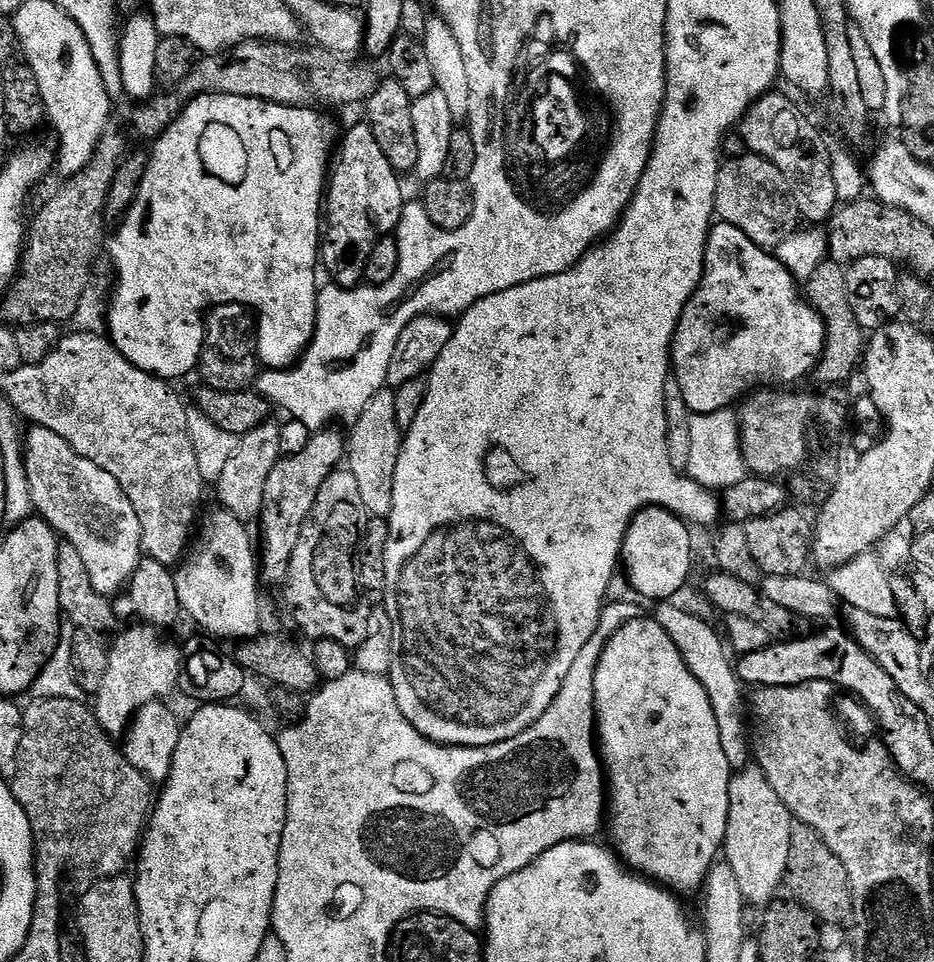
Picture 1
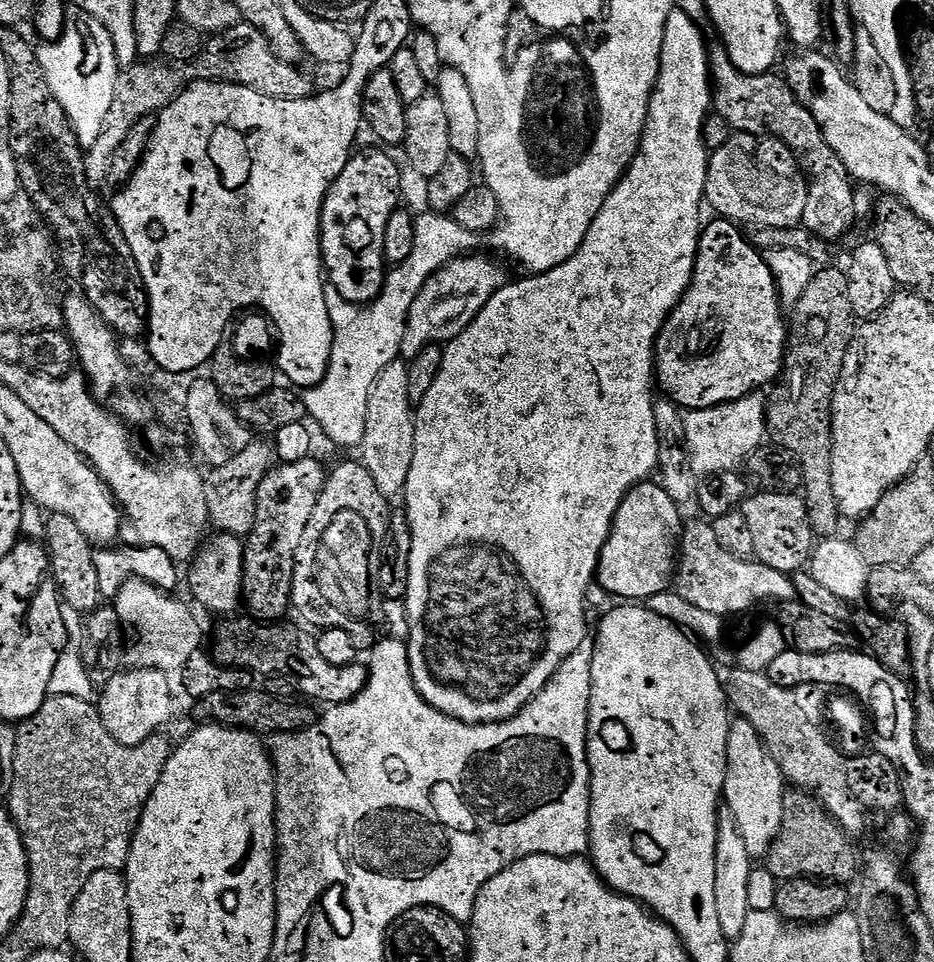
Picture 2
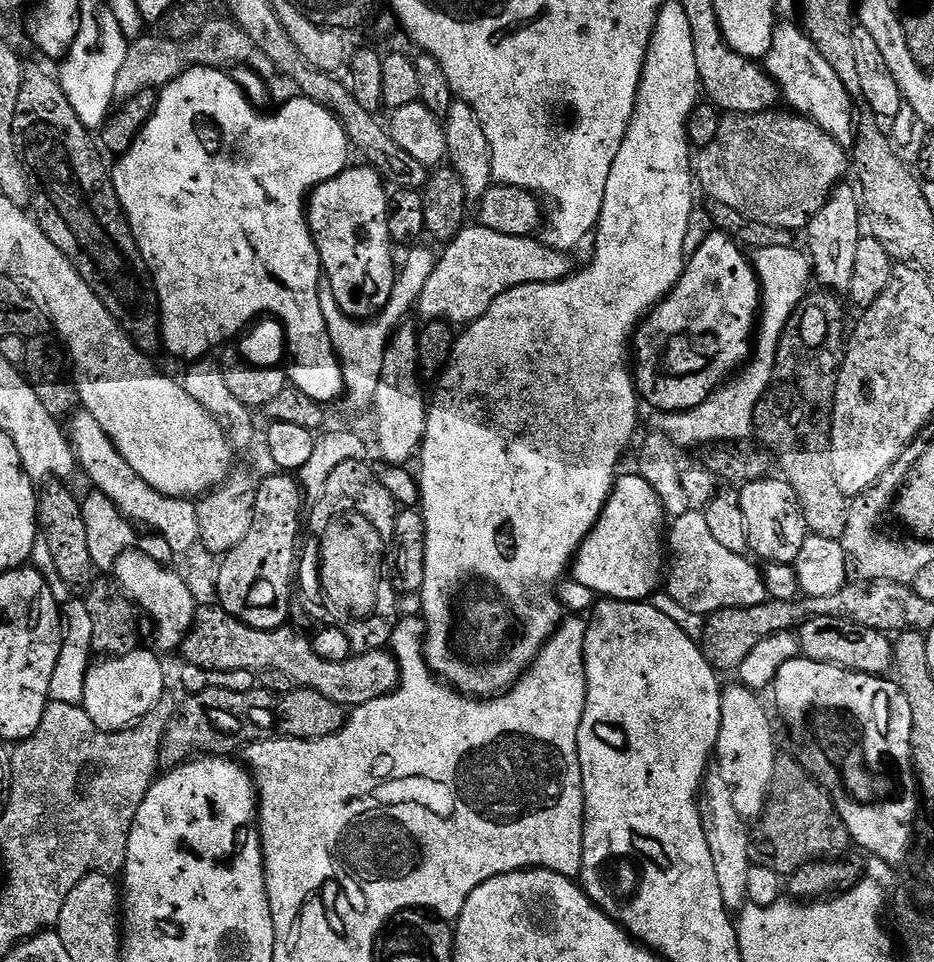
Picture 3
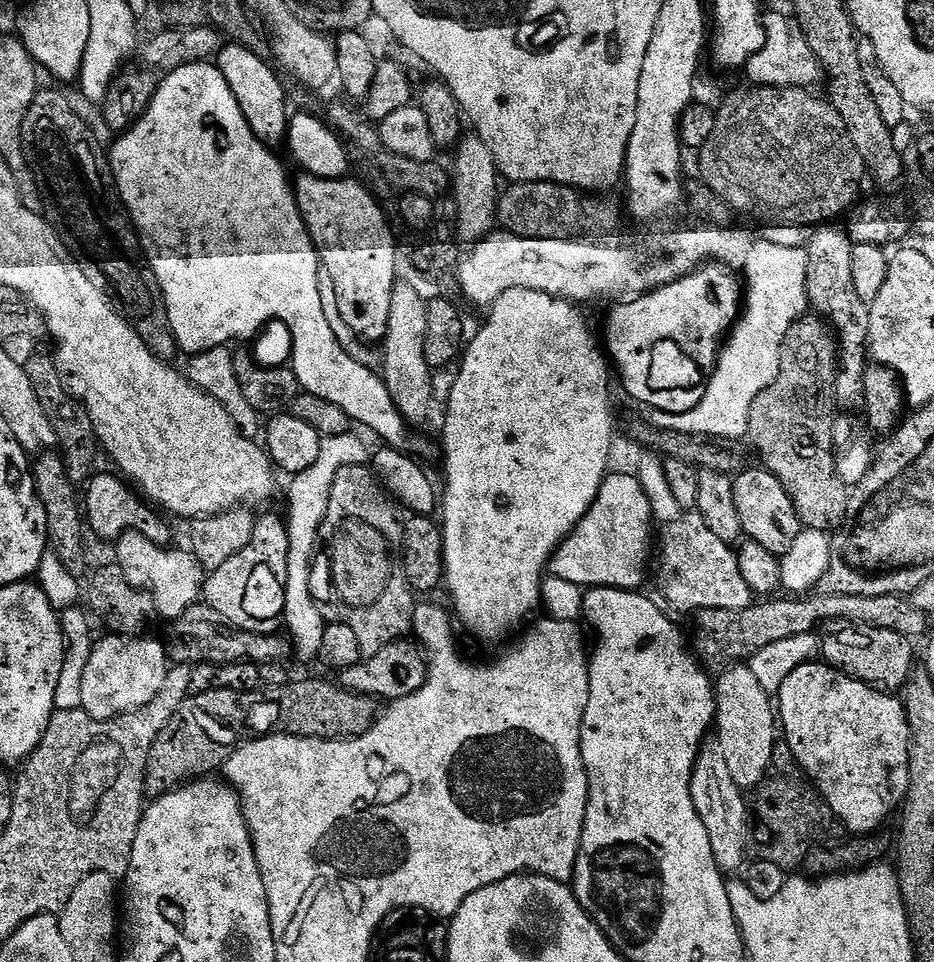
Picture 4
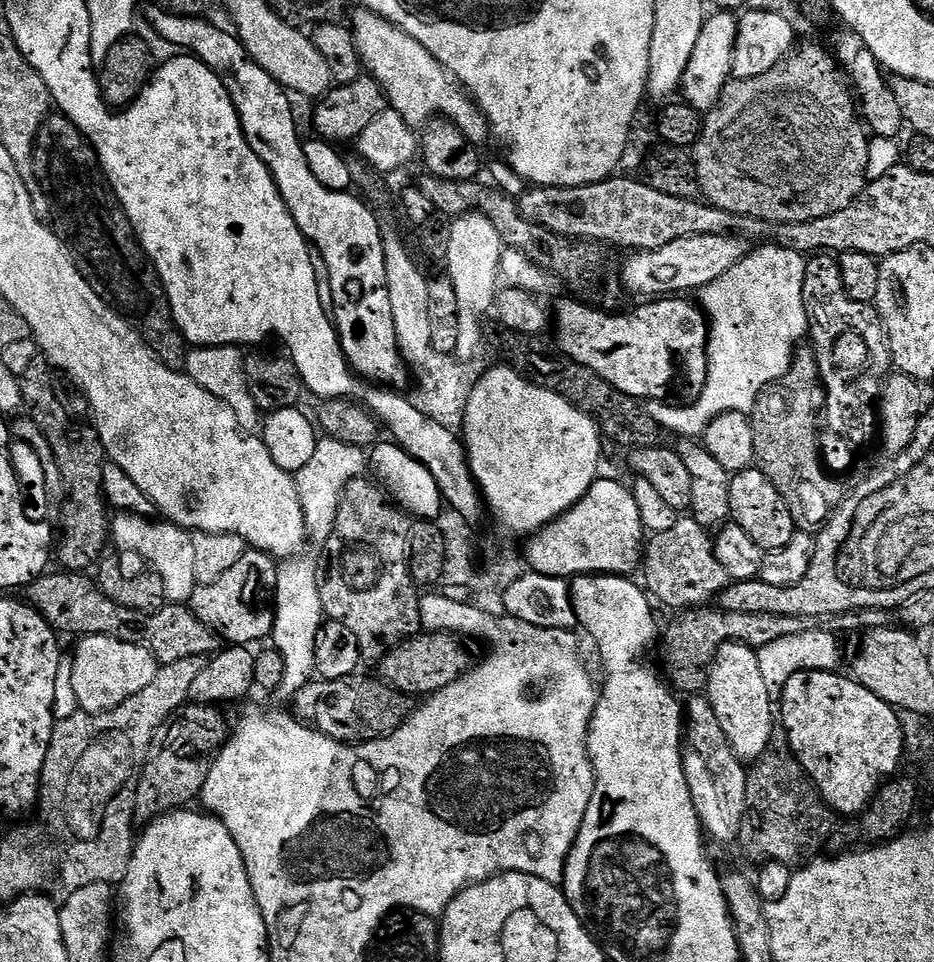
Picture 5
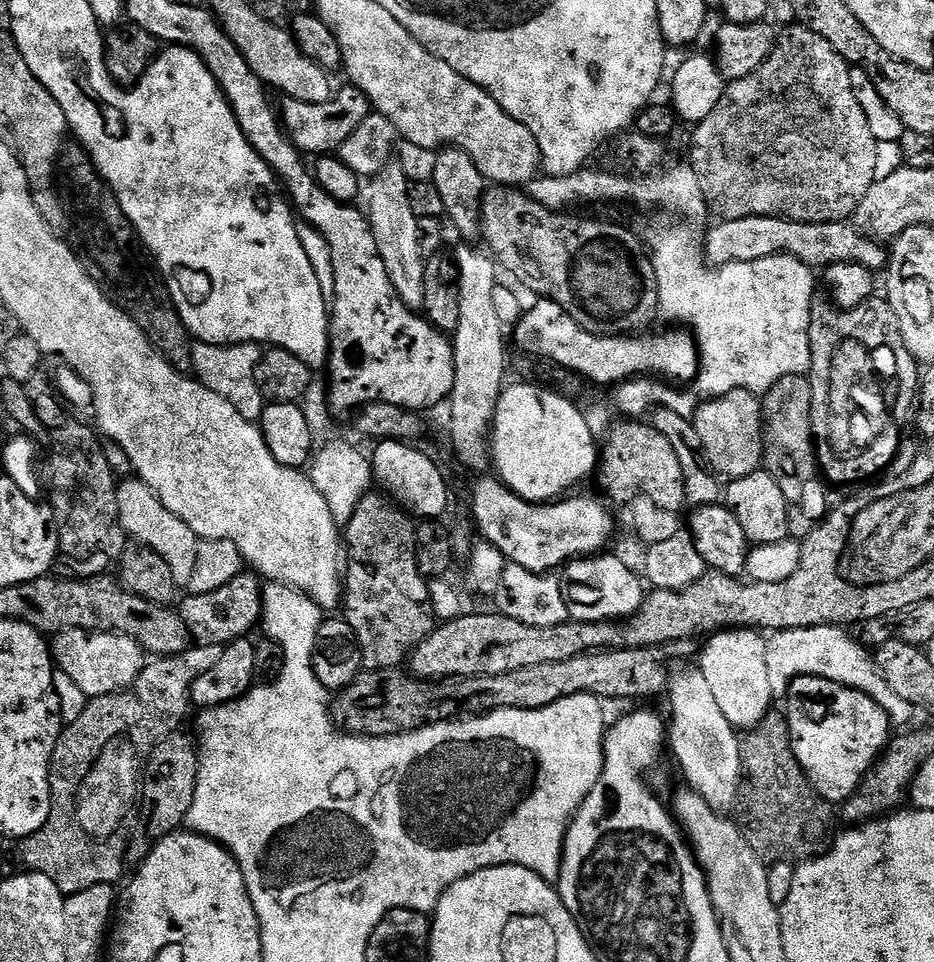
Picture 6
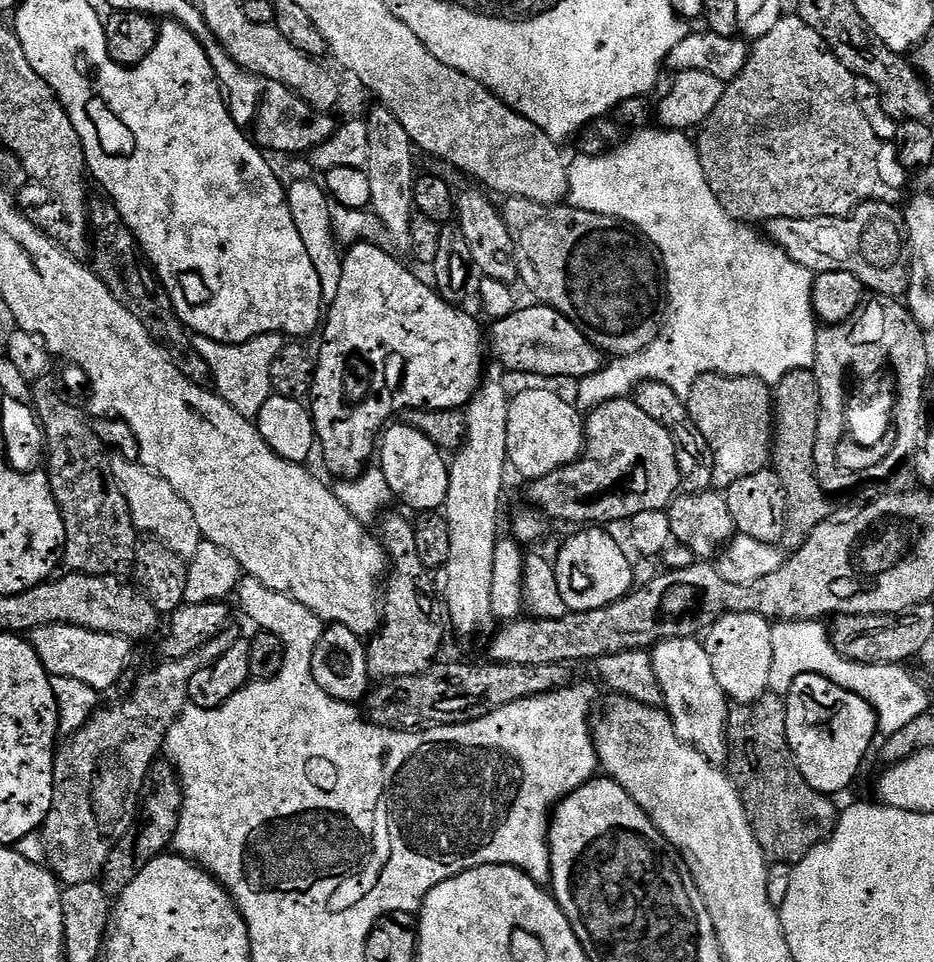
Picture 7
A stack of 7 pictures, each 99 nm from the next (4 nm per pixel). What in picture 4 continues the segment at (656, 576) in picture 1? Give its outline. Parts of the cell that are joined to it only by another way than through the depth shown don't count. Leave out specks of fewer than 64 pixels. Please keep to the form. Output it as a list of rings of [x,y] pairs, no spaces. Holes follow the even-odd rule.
[[[630,472],[607,473],[590,510],[553,554],[551,575],[581,588],[639,589],[650,556],[652,524],[649,498],[640,480]]]

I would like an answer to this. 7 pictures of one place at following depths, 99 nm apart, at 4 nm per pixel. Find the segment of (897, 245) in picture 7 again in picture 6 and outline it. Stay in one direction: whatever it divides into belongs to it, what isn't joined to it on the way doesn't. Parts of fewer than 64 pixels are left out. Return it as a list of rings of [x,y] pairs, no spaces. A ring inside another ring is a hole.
[[[751,216],[737,220],[720,220],[703,237],[702,255],[705,261],[712,266],[733,264],[734,262],[758,262],[762,258],[771,256],[792,256],[813,270],[823,270],[834,262],[858,262],[867,268],[879,270],[887,265],[889,257],[889,253],[881,241],[870,239],[853,227],[851,223],[803,224],[793,220],[783,220],[781,216]]]

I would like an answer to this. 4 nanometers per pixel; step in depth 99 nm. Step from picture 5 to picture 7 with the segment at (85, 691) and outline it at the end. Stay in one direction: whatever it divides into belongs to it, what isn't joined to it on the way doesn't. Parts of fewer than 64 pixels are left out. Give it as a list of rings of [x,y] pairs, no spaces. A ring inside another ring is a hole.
[[[51,624],[35,628],[30,633],[30,639],[49,676],[74,678],[78,682],[86,682],[86,686],[95,688],[100,694],[104,694],[107,688],[114,687],[123,678],[134,648],[133,641],[126,636],[95,632],[69,624]]]

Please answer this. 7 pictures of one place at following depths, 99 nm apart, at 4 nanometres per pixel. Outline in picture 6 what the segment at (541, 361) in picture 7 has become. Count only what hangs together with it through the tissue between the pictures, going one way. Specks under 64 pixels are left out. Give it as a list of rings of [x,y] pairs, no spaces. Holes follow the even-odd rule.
[[[543,298],[535,301],[532,309],[525,311],[514,325],[516,344],[523,355],[551,362],[566,370],[574,370],[585,381],[617,386],[633,377],[653,377],[664,382],[695,380],[700,370],[700,349],[688,330],[656,332],[631,336],[599,336],[587,332],[558,302]]]

